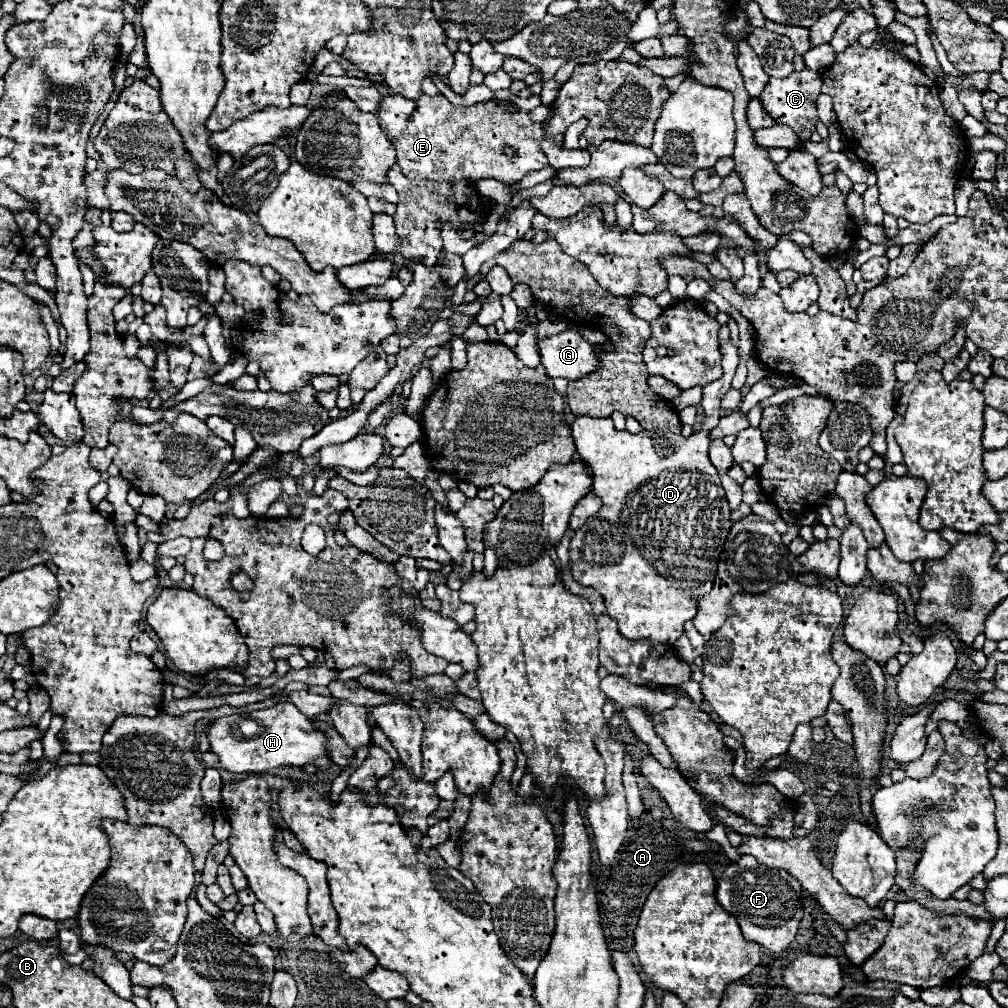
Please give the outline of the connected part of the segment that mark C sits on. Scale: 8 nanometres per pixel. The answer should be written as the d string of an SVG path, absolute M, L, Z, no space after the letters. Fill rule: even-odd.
M802 70L802 72L792 72L788 78L770 78L768 84L764 86L760 94L760 102L766 108L766 112L778 122L790 126L802 140L810 140L816 122L818 122L818 110L816 110L816 98L820 96L822 88L822 78L818 72L812 70Z

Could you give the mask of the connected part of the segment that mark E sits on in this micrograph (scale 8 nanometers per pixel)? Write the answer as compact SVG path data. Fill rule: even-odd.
M422 92L418 100L392 94L382 98L378 122L396 148L396 164L408 178L438 182L494 178L504 184L516 184L526 172L548 164L538 146L538 140L544 136L542 124L532 122L528 112L502 100L454 106L444 94L428 96ZM504 146L516 150L516 160L504 156Z

